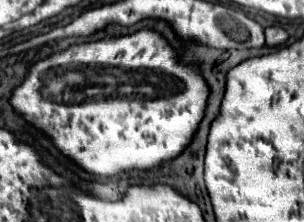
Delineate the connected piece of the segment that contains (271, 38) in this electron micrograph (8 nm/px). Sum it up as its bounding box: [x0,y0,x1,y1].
[266,26,288,46]

